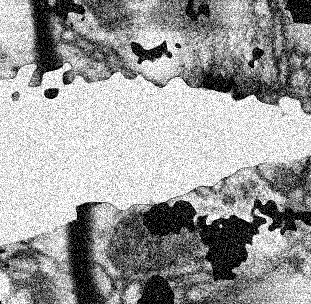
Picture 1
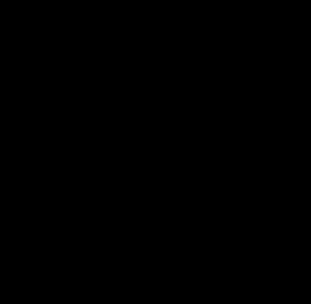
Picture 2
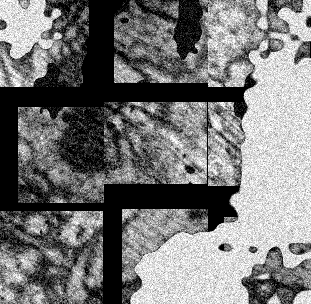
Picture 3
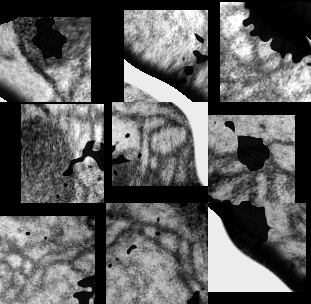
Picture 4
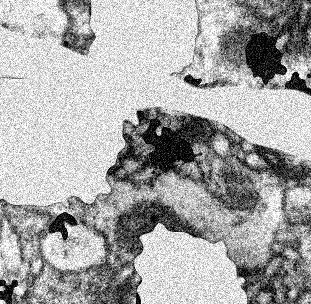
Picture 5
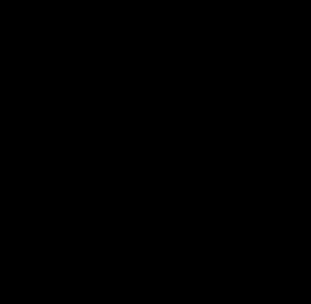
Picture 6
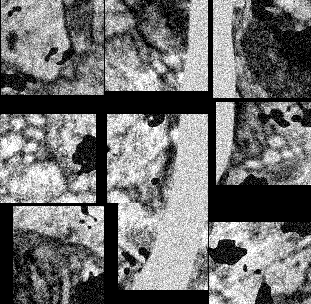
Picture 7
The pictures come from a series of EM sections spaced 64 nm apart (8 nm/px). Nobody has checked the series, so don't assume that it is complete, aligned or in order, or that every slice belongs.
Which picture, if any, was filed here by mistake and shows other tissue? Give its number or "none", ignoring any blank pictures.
none

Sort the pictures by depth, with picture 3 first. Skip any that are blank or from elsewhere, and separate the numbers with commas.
3, 7, 4, 1, 5

